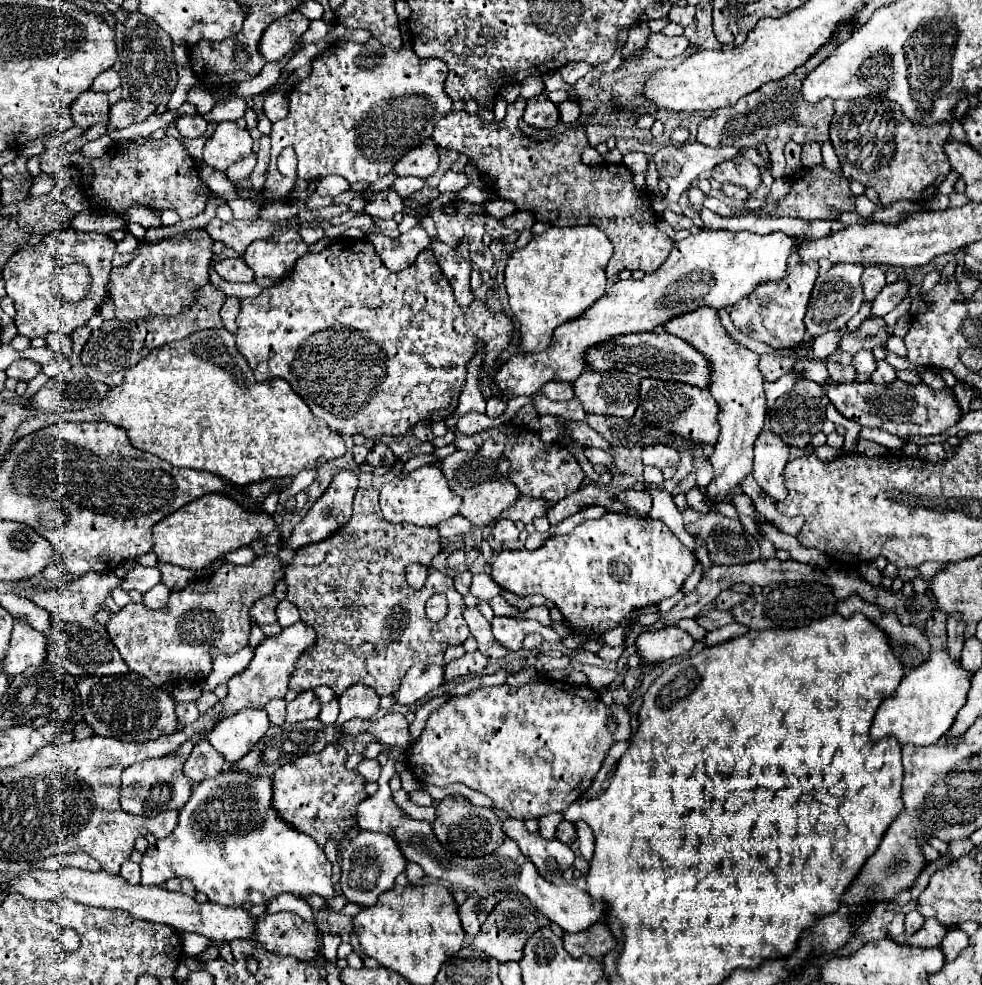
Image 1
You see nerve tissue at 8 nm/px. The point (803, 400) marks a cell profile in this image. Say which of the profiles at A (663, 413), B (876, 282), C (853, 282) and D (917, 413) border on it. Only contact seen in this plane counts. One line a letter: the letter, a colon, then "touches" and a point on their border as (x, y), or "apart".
A: apart
B: apart
C: apart
D: touches (825, 394)

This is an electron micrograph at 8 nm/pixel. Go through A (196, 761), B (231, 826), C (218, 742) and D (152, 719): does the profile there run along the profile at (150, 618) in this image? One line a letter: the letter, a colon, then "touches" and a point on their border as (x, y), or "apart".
A: apart
B: apart
C: apart
D: touches (146, 678)

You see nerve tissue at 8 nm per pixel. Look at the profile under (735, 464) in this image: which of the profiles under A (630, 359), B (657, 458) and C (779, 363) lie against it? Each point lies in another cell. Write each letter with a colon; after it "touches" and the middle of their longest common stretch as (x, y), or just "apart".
A: touches (696, 349)
B: apart
C: touches (759, 369)

